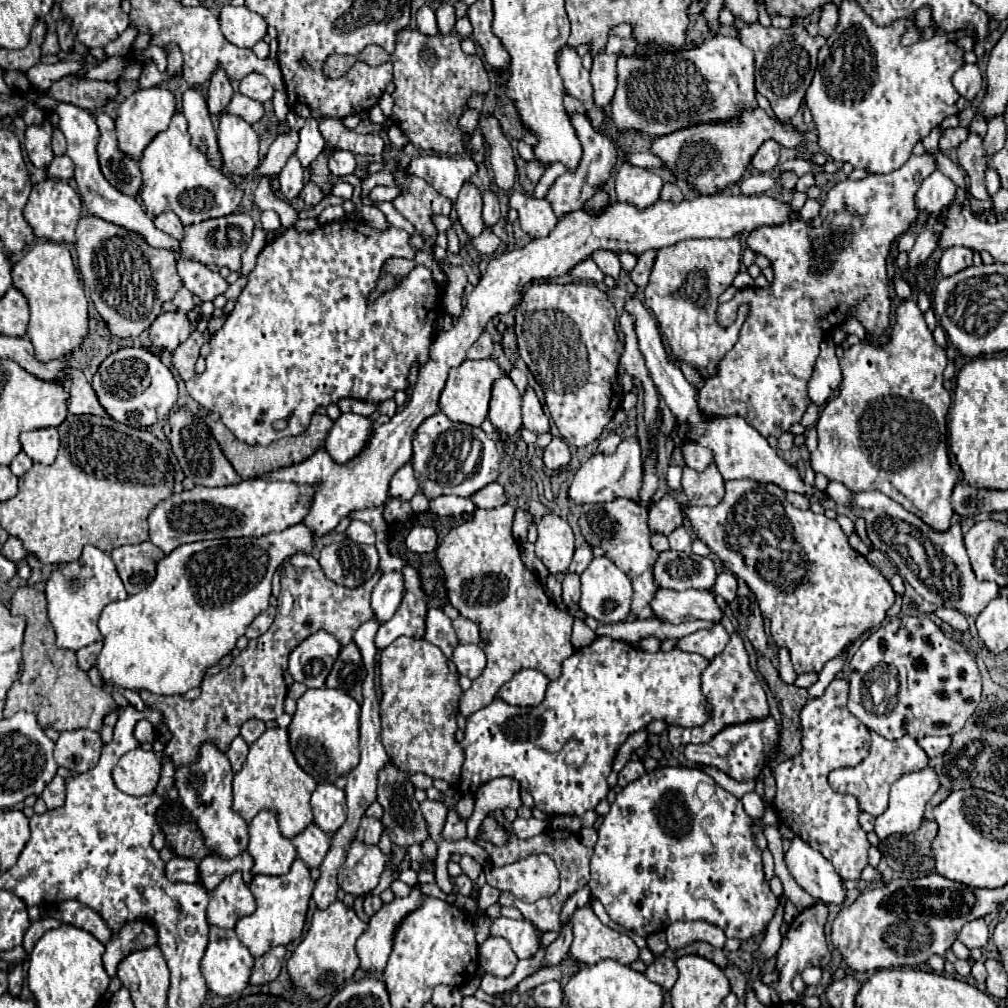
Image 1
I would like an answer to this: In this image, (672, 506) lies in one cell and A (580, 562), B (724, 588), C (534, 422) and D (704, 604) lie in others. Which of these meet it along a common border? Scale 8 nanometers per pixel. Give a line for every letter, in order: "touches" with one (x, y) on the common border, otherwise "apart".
A: apart
B: apart
C: apart
D: apart

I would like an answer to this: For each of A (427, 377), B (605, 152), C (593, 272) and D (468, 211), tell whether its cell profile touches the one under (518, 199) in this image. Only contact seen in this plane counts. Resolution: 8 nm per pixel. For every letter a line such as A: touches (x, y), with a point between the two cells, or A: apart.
A: touches (549, 233)
B: touches (551, 206)
C: apart
D: apart

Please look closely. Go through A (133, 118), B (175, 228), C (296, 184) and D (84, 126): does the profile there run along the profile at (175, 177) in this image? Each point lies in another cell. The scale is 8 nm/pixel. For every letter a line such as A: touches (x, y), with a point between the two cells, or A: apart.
A: touches (158, 133)
B: touches (174, 213)
C: apart
D: touches (145, 211)

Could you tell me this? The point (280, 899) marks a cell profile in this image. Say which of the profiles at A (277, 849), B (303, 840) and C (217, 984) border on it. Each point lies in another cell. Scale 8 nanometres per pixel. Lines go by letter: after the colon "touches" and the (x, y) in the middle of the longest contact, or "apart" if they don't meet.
A: touches (276, 875)
B: touches (303, 862)
C: touches (242, 944)

